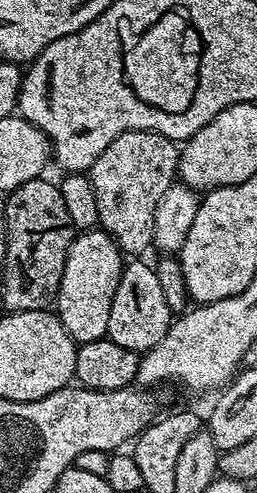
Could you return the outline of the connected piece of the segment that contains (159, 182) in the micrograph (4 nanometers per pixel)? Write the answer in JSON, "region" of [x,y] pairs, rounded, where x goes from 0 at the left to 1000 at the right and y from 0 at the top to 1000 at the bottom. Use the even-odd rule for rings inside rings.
{"region":[[[482,268],[444,280],[444,288],[397,304],[381,329],[366,329],[350,343],[350,363],[381,402],[385,460],[432,479],[471,513],[560,515],[545,511],[595,501],[599,424],[615,420],[615,402],[630,402],[630,394],[646,394],[646,385],[689,363],[689,318],[689,286],[650,284],[611,268]]]}

